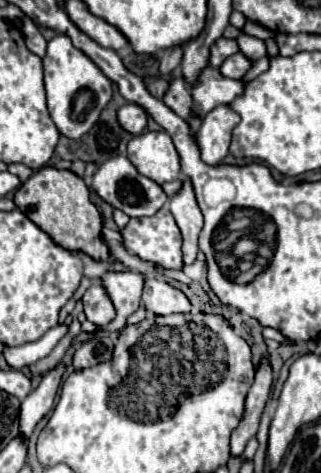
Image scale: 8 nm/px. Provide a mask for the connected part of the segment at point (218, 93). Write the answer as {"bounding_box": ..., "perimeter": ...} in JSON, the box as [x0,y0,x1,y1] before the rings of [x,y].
{"bounding_box":[187,66,243,134],"perimeter":[[[205,66],[199,72],[197,82],[191,86],[191,94],[195,100],[195,108],[187,120],[191,134],[197,134],[205,114],[209,114],[213,108],[217,108],[221,104],[233,102],[233,98],[237,98],[237,94],[241,94],[241,90],[243,90],[241,80],[225,78],[219,74],[217,68]]]}

